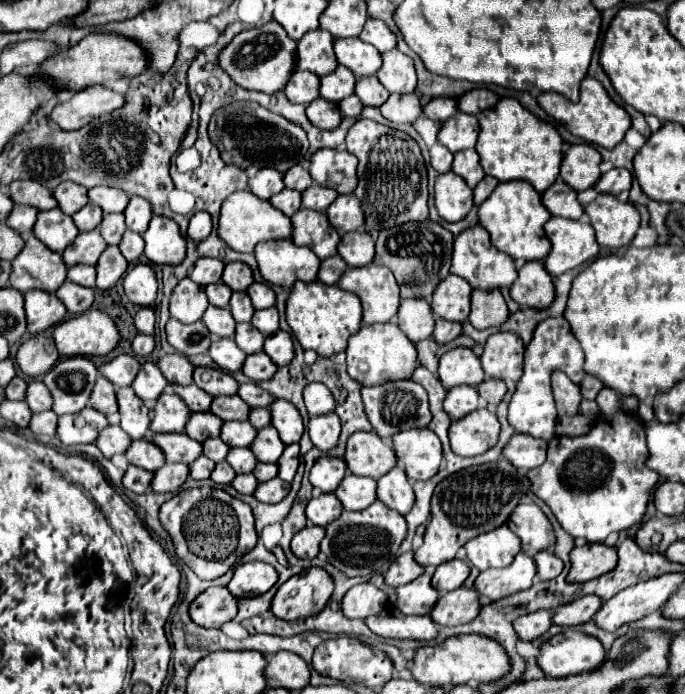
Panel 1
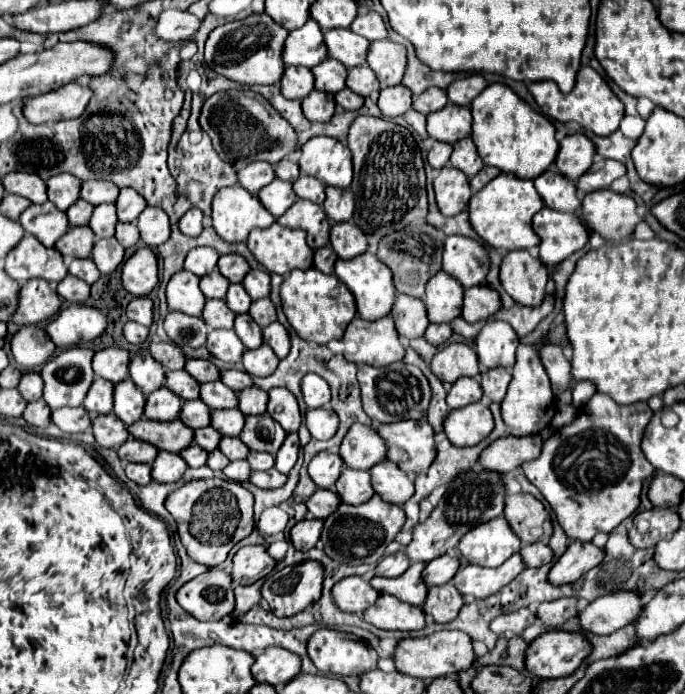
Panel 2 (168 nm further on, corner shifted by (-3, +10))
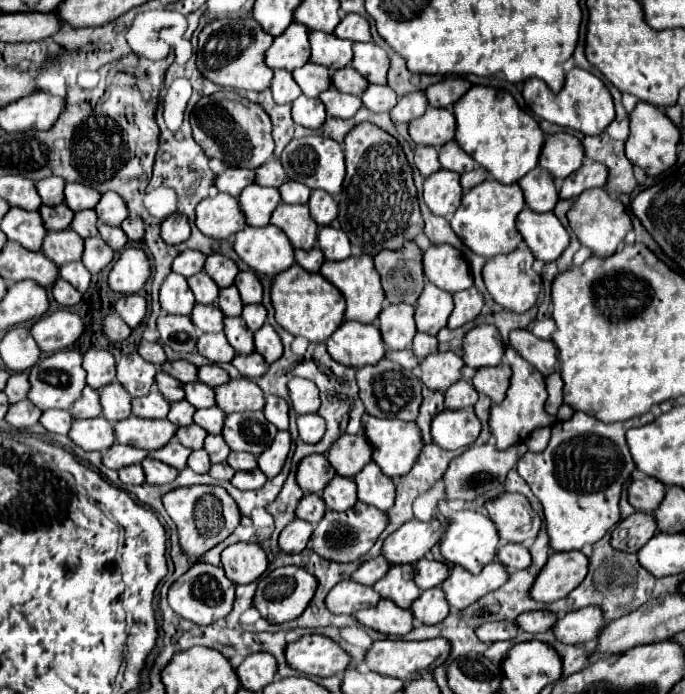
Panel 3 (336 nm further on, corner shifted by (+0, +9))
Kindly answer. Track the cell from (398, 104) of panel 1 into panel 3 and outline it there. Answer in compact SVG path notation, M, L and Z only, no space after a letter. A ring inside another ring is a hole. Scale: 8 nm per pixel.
M370 84L362 96L362 104L372 112L388 112L392 110L392 106L396 106L396 102L398 102L398 96L390 86Z

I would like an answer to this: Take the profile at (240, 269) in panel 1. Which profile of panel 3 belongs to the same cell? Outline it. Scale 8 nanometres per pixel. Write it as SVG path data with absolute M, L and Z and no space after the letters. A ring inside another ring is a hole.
M210 254L204 262L204 272L220 286L220 288L226 288L234 282L236 274L238 274L238 266L230 260L230 258L224 258L222 254Z

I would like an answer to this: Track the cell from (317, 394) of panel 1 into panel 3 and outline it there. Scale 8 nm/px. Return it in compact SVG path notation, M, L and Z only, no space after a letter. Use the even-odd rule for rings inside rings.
M292 378L292 382L288 382L288 392L290 392L292 408L296 414L318 412L320 398L318 398L318 390L312 382L302 380L302 378Z

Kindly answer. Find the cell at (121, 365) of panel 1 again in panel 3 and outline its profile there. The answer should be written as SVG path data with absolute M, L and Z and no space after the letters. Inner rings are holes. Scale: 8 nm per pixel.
M88 350L82 368L86 370L86 384L94 390L110 384L116 376L116 360L106 350Z

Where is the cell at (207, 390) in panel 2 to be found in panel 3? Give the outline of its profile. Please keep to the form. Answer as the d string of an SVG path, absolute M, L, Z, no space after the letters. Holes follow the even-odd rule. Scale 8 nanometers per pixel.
M188 382L184 384L184 392L186 392L186 400L194 406L194 408L210 408L216 406L216 400L212 398L212 388L204 386L202 382Z

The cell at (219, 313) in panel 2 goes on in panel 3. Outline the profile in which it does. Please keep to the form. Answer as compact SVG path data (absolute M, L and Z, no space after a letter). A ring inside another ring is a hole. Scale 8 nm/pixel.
M196 304L192 314L190 314L192 324L200 332L222 332L222 320L224 316L220 314L220 308L216 304Z

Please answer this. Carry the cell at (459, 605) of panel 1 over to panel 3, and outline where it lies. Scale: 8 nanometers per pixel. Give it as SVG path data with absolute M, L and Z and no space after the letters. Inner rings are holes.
M432 588L432 590L424 590L410 606L410 612L416 620L424 622L424 624L436 624L440 620L444 620L444 616L448 616L450 606L444 598L442 588Z

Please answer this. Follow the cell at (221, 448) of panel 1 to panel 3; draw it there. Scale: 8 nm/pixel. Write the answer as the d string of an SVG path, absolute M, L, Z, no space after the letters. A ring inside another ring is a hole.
M190 424L190 426L178 428L178 430L176 430L176 438L178 438L178 442L180 442L182 446L186 446L186 448L190 448L190 450L198 450L198 448L202 448L202 444L204 444L206 432L204 432L200 426Z

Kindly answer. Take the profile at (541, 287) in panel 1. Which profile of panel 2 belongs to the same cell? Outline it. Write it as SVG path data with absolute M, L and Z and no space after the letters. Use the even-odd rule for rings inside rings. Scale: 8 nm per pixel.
M511 251L501 263L501 283L521 305L539 307L549 281L547 267L531 251Z

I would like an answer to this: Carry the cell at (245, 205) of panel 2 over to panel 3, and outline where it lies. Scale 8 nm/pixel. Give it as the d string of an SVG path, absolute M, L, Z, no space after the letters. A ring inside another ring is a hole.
M214 194L214 196L208 196L204 198L198 206L196 206L196 226L198 230L204 234L204 236L210 236L210 238L216 238L216 240L230 240L238 230L246 228L246 222L244 222L244 214L242 210L238 208L238 200L228 196L228 194Z

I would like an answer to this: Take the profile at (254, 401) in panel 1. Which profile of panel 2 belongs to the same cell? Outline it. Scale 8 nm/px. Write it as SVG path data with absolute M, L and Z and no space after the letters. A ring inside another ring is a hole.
M229 369L229 371L221 371L221 381L231 387L233 391L241 391L241 389L249 389L253 387L251 377L245 371L237 371L237 369Z

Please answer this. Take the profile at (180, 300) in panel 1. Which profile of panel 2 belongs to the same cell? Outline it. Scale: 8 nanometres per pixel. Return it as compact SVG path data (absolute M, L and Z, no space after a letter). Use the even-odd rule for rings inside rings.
M179 271L167 283L167 305L171 311L183 311L187 315L201 315L205 297L199 289L199 277L191 271Z

